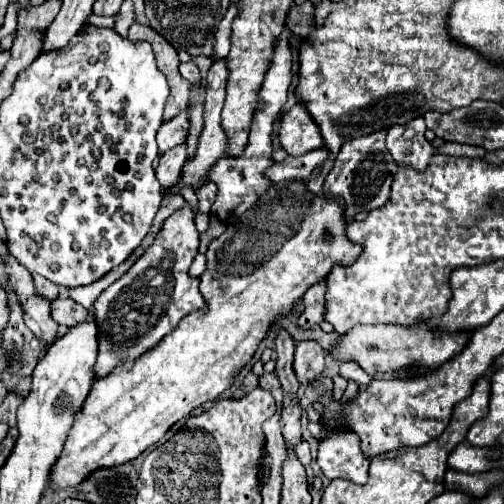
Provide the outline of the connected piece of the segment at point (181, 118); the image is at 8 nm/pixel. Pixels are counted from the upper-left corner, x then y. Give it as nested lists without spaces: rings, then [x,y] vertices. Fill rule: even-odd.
[[[186,111],[176,115],[176,117],[172,117],[170,121],[164,121],[162,127],[156,133],[156,141],[158,141],[160,153],[184,143],[186,137],[188,137],[188,127],[190,127],[190,121],[188,121],[188,113]]]

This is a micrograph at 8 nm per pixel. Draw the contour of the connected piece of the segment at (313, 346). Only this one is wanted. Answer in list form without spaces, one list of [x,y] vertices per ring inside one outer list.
[[[300,341],[294,355],[294,371],[302,385],[312,385],[324,371],[324,349],[318,341]]]

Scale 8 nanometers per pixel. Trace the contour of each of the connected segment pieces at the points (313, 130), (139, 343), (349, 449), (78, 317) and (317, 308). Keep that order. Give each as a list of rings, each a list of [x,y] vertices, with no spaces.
[[[296,103],[280,121],[280,143],[288,155],[308,153],[324,145],[320,127],[308,113],[304,103]]]
[[[188,205],[176,209],[144,255],[94,301],[92,313],[98,325],[98,361],[94,377],[106,377],[116,365],[130,369],[146,351],[154,349],[190,311],[208,309],[198,285],[200,279],[188,273],[198,255],[198,231]]]
[[[328,429],[318,445],[318,465],[328,479],[366,483],[370,459],[360,449],[360,437],[350,429]]]
[[[60,295],[58,299],[52,301],[52,317],[60,325],[66,327],[76,327],[86,321],[88,309],[84,309],[80,303],[72,301],[68,295]]]
[[[326,279],[318,281],[316,285],[312,285],[312,289],[306,291],[304,295],[304,311],[298,317],[298,327],[302,329],[310,329],[316,323],[324,321],[324,313],[326,313],[326,291],[328,291],[328,283]]]

